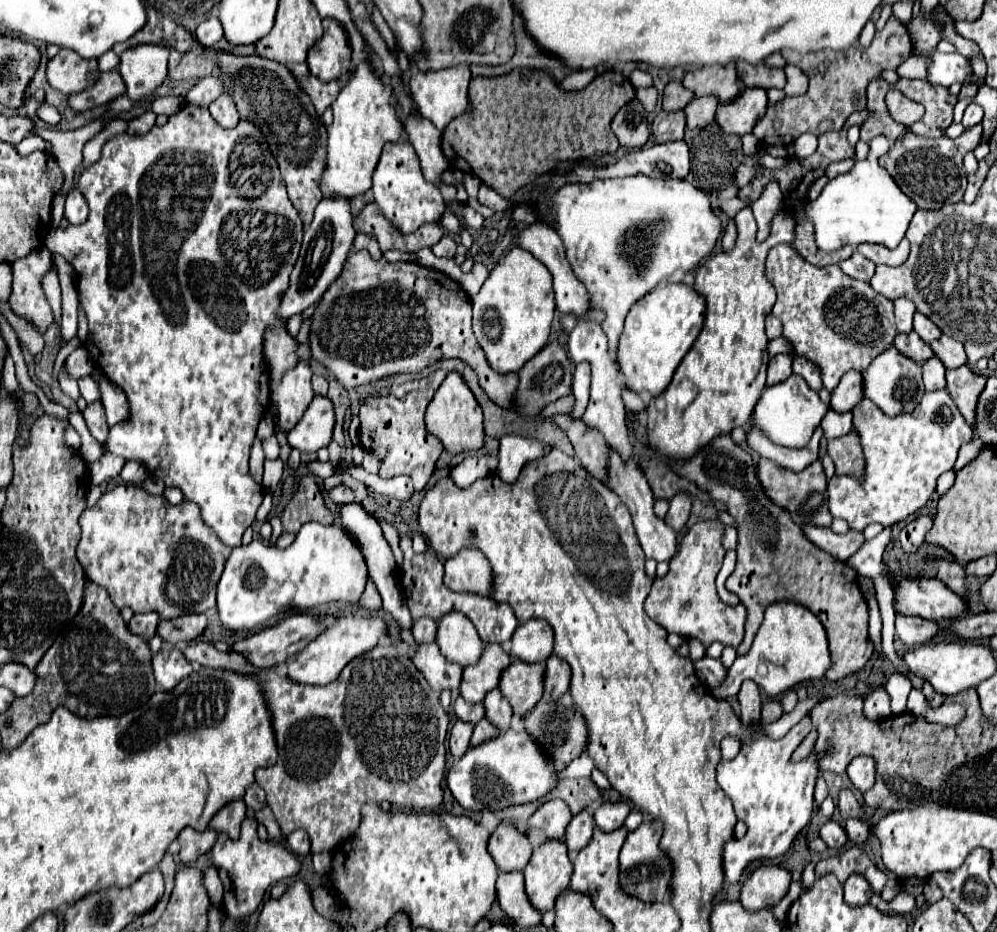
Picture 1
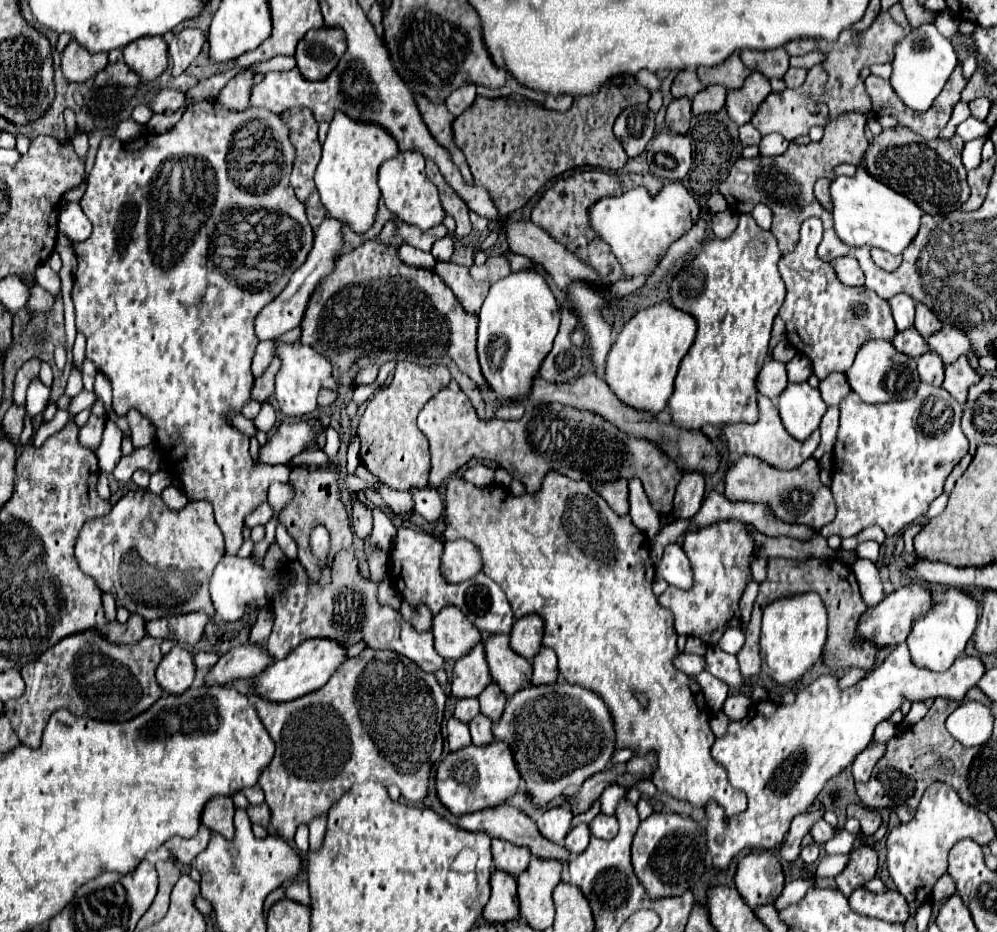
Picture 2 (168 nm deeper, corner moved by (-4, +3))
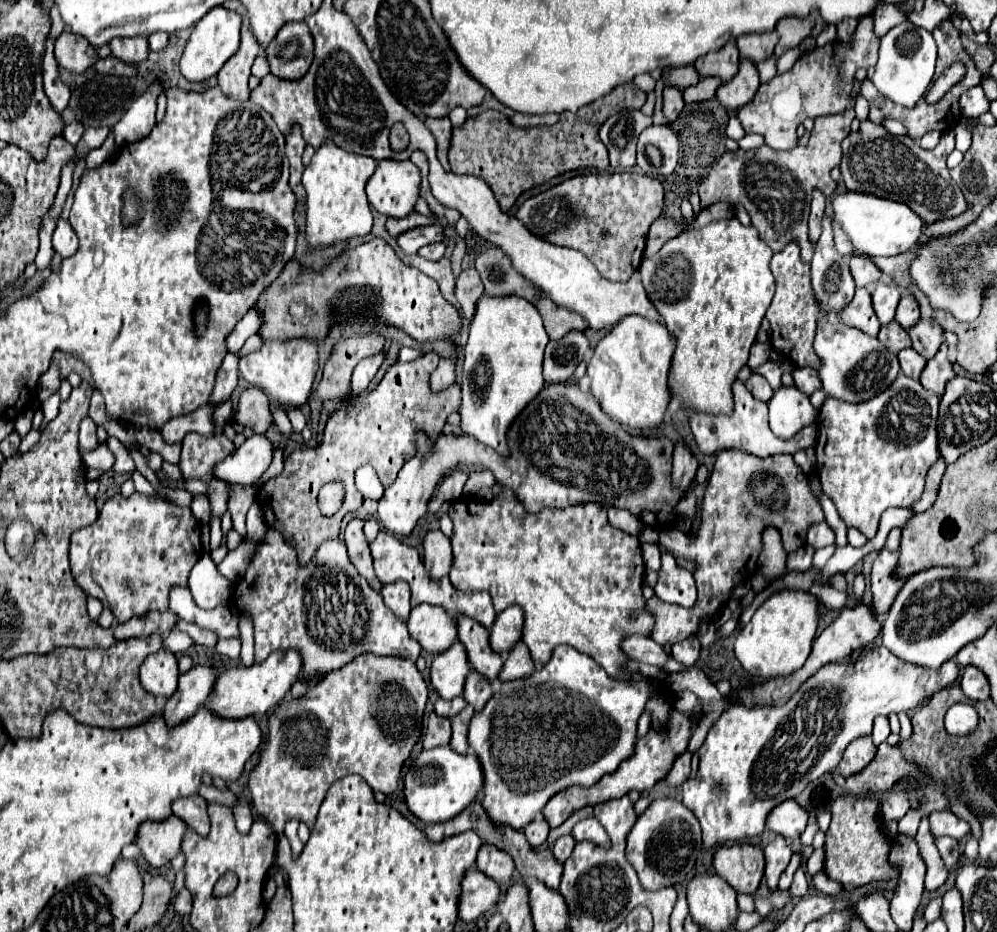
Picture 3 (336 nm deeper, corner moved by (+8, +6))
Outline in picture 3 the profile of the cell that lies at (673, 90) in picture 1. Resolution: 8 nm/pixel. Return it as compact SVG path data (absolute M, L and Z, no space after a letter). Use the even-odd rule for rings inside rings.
M686 65L686 67L672 67L664 71L664 83L678 87L680 91L694 85L700 79L698 71L694 69L694 65Z

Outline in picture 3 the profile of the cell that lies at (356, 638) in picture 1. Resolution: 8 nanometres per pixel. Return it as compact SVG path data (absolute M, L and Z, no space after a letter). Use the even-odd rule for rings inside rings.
M274 653L262 663L254 663L252 667L234 667L222 671L216 677L212 697L208 699L206 707L222 719L244 719L254 715L264 715L266 711L274 709L282 699L288 697L290 687L298 679L298 669L302 663L298 661L298 653Z

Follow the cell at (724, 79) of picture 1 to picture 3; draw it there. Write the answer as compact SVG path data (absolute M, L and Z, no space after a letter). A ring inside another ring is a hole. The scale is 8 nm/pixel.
M734 39L728 41L720 51L698 57L698 61L694 63L694 67L698 67L700 77L716 75L722 81L728 81L730 77L734 77L734 73L738 73L738 65L740 65L740 55Z

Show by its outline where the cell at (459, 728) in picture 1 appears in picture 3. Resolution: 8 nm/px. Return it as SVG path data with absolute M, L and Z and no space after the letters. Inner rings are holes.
M430 713L428 731L426 731L426 735L424 735L422 747L424 747L424 749L432 749L432 747L448 745L448 743L450 743L450 719L438 717L436 713Z

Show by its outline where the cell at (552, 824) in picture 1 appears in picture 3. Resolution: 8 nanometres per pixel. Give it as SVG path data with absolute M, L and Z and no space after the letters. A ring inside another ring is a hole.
M538 815L536 821L530 823L530 825L526 825L526 829L524 829L524 835L526 835L526 839L528 839L528 843L530 843L532 847L542 845L542 843L546 841L548 833L550 833L550 827L546 825L546 821L544 821L542 815Z

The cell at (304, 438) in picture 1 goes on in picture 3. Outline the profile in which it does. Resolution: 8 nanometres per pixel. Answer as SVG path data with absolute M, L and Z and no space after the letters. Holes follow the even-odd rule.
M252 435L224 461L214 465L212 477L230 485L252 485L268 469L272 445L266 437Z

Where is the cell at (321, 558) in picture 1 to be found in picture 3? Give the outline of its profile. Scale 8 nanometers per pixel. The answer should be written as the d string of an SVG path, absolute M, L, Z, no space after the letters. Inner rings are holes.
M202 553L198 563L192 567L188 589L192 591L194 603L200 609L214 609L228 603L232 597L232 583L218 573L208 553Z

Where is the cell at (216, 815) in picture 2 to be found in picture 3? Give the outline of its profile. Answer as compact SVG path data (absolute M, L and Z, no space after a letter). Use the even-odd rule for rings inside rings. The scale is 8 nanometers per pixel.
M190 795L184 799L176 799L172 803L172 813L176 815L198 835L206 835L210 831L210 819L208 819L208 803L200 795Z

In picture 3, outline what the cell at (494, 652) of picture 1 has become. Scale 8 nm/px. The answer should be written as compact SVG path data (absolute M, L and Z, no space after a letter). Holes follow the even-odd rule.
M454 641L452 647L434 657L430 681L442 699L454 699L462 695L466 673L470 673L470 663L466 661L464 645Z

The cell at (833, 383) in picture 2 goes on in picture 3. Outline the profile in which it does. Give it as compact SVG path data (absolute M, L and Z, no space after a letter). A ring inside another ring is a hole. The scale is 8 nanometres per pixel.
M810 367L794 369L792 377L794 377L794 385L806 395L812 395L816 389L820 389L820 381L818 381L818 371L816 369L810 369Z

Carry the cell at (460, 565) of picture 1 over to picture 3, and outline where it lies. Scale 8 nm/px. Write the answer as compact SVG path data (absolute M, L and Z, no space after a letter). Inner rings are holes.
M430 531L426 533L422 541L422 561L426 565L426 571L436 579L444 577L450 571L452 565L452 547L450 539L442 531Z

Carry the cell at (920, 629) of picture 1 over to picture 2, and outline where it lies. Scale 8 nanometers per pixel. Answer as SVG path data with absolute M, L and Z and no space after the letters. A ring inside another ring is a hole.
M950 588L942 594L934 594L934 608L926 614L926 618L918 620L914 624L906 644L910 648L912 660L918 666L926 666L930 670L942 672L950 668L950 664L960 656L966 648L966 642L970 640L974 628L978 622L978 600L974 596L968 596L956 588Z

